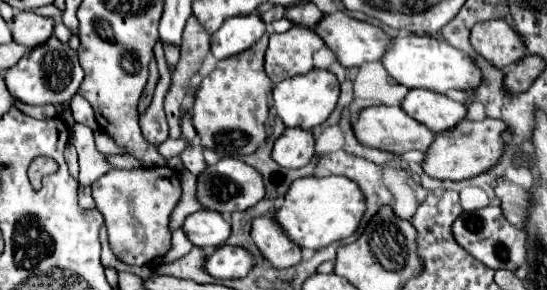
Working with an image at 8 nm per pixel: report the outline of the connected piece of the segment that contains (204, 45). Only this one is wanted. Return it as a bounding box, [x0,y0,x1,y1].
[165,16,209,138]

